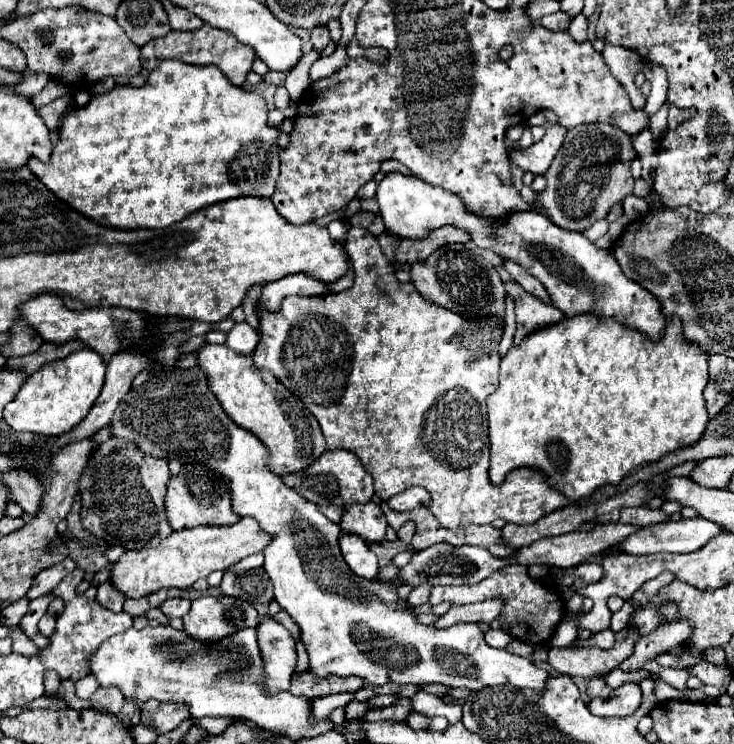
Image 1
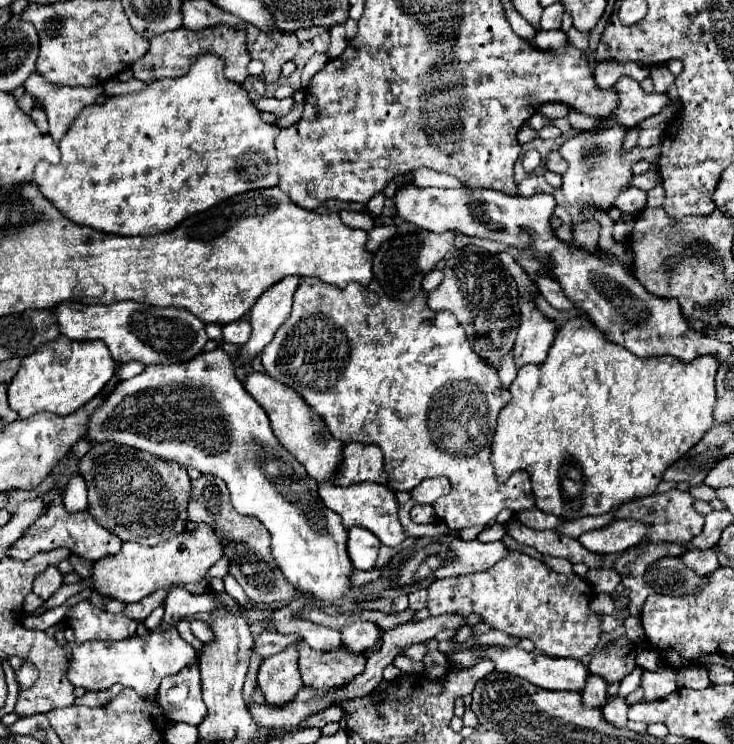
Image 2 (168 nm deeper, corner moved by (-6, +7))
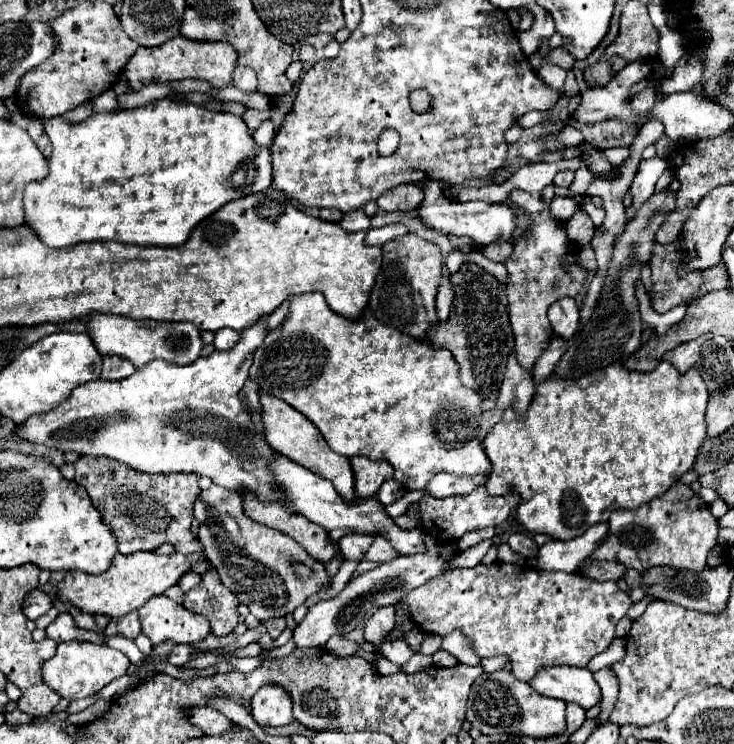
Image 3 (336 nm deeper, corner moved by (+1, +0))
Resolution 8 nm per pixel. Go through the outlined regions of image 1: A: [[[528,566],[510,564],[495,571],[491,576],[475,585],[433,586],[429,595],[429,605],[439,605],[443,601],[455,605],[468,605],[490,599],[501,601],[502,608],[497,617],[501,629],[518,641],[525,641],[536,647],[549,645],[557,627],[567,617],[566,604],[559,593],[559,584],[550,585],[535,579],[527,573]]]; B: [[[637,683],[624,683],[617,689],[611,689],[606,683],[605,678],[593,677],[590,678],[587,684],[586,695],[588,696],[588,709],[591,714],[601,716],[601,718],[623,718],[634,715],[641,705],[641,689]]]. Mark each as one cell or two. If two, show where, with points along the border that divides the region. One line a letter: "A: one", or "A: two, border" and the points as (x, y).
A: one
B: two, border (614, 690), (605, 699), (595, 697), (589, 701)

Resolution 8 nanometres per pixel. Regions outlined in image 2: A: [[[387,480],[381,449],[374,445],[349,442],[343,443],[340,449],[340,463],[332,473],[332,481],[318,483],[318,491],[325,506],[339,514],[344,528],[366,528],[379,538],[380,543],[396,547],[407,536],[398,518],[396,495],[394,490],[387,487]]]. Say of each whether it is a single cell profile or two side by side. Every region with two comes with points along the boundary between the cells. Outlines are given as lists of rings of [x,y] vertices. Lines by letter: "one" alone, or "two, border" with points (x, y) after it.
A: two, border (331, 482), (343, 486), (359, 481), (385, 485)

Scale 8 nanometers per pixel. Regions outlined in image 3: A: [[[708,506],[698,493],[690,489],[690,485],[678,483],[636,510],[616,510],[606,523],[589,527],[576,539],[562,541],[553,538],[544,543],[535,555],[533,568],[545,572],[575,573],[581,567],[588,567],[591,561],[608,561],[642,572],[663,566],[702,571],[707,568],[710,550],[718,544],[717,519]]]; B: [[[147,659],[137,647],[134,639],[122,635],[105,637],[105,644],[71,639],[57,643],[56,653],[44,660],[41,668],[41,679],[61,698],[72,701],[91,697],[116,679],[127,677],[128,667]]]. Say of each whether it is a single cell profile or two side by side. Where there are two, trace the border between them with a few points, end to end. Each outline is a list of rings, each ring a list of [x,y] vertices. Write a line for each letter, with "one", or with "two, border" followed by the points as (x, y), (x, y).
A: two, border (607, 521), (608, 528), (604, 534), (604, 540), (581, 564), (582, 566)
B: two, border (105, 644), (119, 650), (131, 663)

